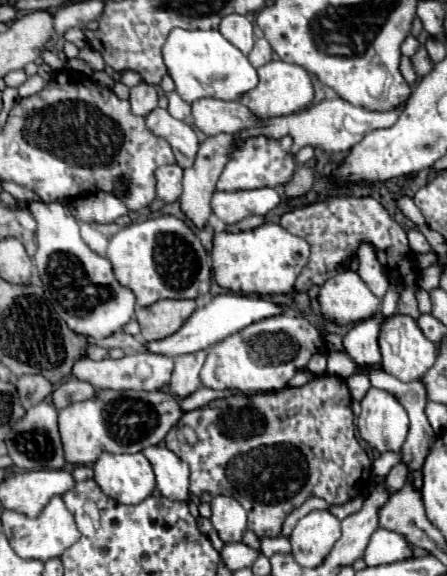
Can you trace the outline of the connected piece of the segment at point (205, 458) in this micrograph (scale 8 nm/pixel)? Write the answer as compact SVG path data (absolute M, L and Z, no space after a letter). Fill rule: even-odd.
M332 375L314 377L308 385L298 387L298 389L286 387L286 389L276 391L276 393L264 393L264 395L256 393L256 395L250 395L250 397L236 395L236 397L228 397L228 399L214 399L212 403L208 403L208 405L204 405L204 407L200 407L196 411L184 413L182 421L178 421L178 431L176 431L176 425L174 425L174 429L166 435L166 447L170 451L174 451L182 461L186 461L190 465L190 491L194 495L202 495L204 491L208 491L214 497L216 489L218 489L220 495L234 497L246 509L246 513L248 513L248 529L252 529L258 537L280 537L284 519L294 509L298 509L306 499L320 497L330 505L340 505L340 503L350 501L358 493L362 493L362 489L368 485L372 463L370 463L368 455L364 453L364 449L360 447L360 443L356 441L356 435L354 435L354 413L350 409L350 403L352 403L352 399L350 399L350 391L348 391L346 381L340 379L340 377L332 377Z

